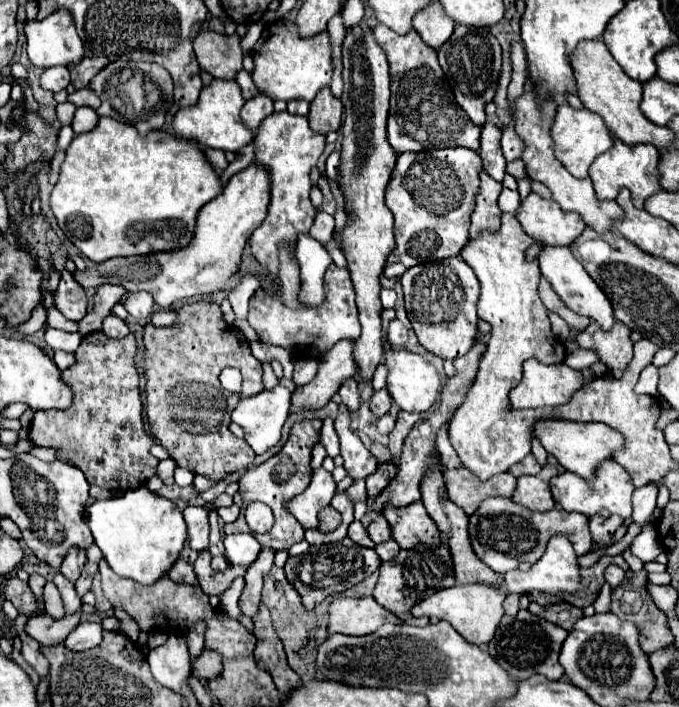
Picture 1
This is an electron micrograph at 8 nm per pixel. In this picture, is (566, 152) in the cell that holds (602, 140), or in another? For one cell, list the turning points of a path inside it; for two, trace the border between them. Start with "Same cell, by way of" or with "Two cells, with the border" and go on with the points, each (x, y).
Same cell, by way of (583, 146)

